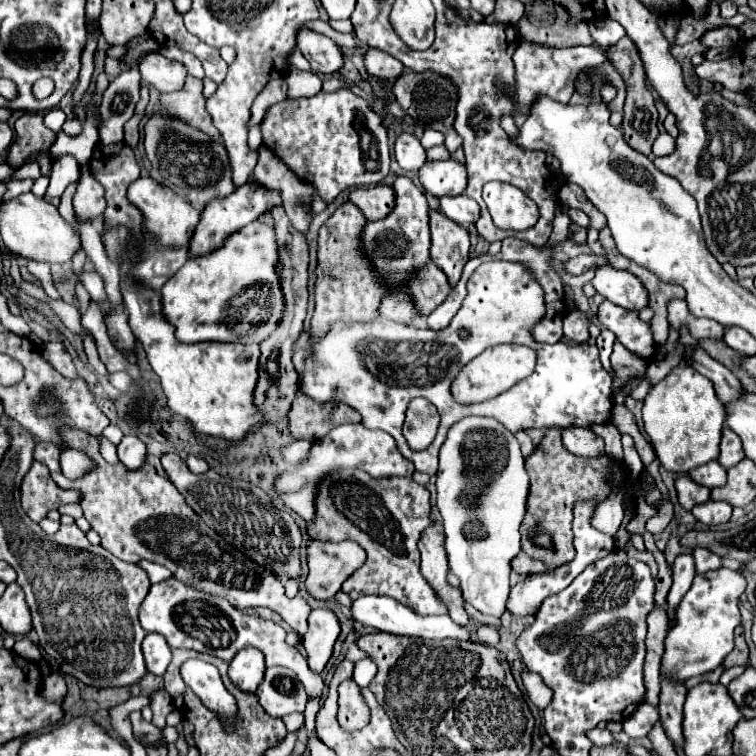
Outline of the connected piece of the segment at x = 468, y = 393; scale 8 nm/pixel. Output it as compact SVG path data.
M496 345L474 357L470 363L466 363L460 373L454 377L450 385L450 393L454 401L460 405L470 405L470 403L482 403L486 399L498 397L500 393L508 391L514 387L518 381L526 379L532 375L536 365L536 353L530 347L524 345Z

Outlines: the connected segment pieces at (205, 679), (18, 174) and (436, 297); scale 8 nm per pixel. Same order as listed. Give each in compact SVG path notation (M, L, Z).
M188 659L182 665L182 679L202 699L202 703L208 709L214 709L216 713L226 717L224 723L228 729L232 729L234 725L232 717L236 713L234 697L228 693L228 689L224 689L218 669L202 659Z
M26 163L26 165L22 165L20 169L16 169L10 179L28 179L28 177L30 177L30 179L36 179L38 175L40 175L38 163Z
M426 265L426 269L420 269L416 279L410 283L410 293L416 301L416 309L420 317L426 317L436 309L452 291L450 283L446 281L446 275L434 265Z

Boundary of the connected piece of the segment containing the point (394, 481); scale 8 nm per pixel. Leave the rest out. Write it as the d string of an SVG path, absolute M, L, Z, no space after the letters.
M368 473L352 475L352 479L330 479L322 481L318 487L318 501L316 501L316 519L308 527L310 539L318 541L358 541L358 545L368 553L368 559L354 577L348 579L348 583L342 585L342 591L348 593L352 599L358 599L362 595L386 595L396 599L398 603L410 607L414 613L420 615L442 615L446 613L446 607L442 601L438 601L438 595L426 579L420 573L420 551L418 551L418 539L424 533L424 529L430 525L430 493L426 487L418 485L412 477L388 477L374 481Z

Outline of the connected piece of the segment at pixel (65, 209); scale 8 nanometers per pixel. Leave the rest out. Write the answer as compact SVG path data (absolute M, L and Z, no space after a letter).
M78 181L72 183L70 189L66 189L66 191L62 193L62 197L60 197L58 209L64 213L66 221L72 221L72 219L74 219L74 213L72 213L72 197L74 197L74 193L76 193L76 185L78 185Z

